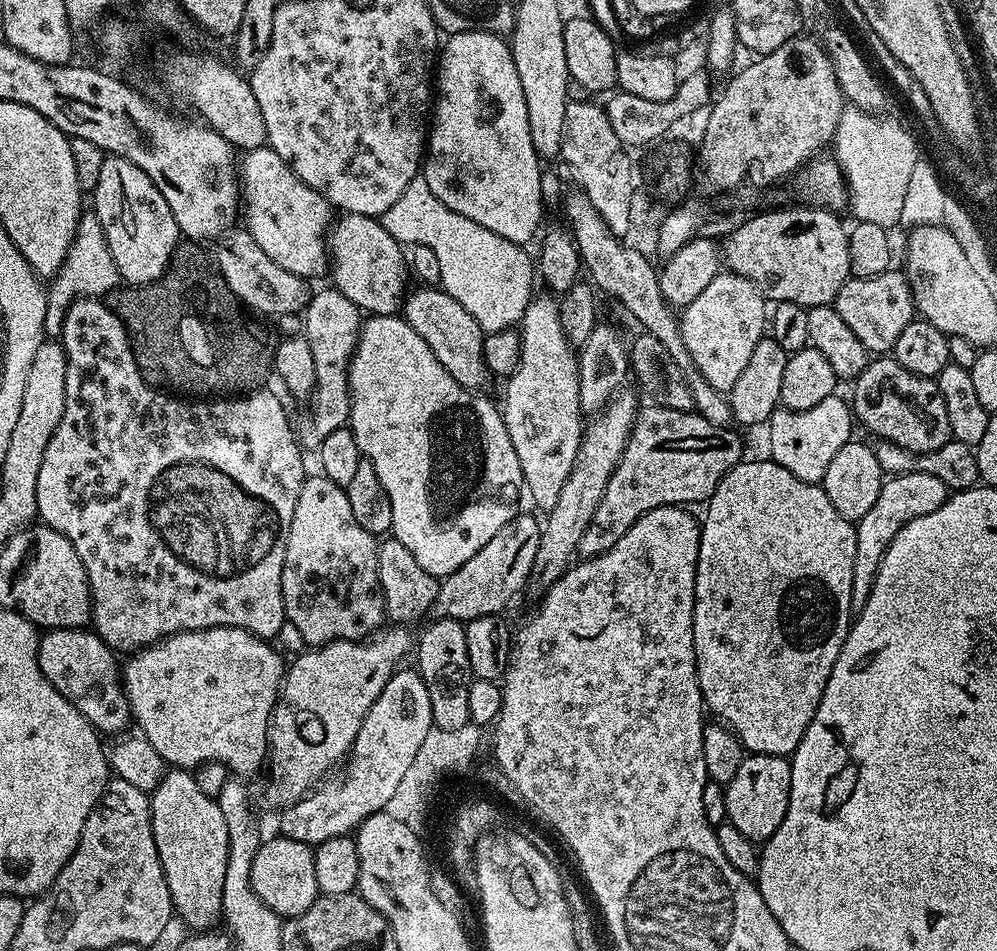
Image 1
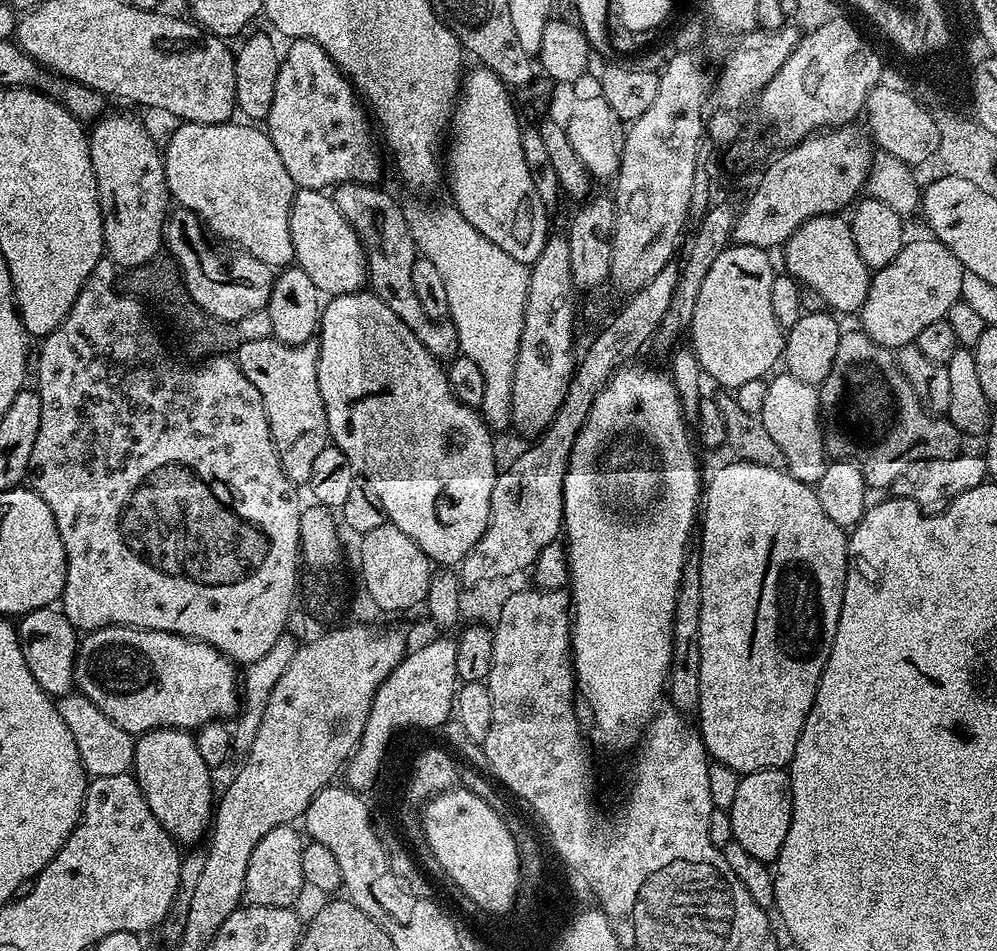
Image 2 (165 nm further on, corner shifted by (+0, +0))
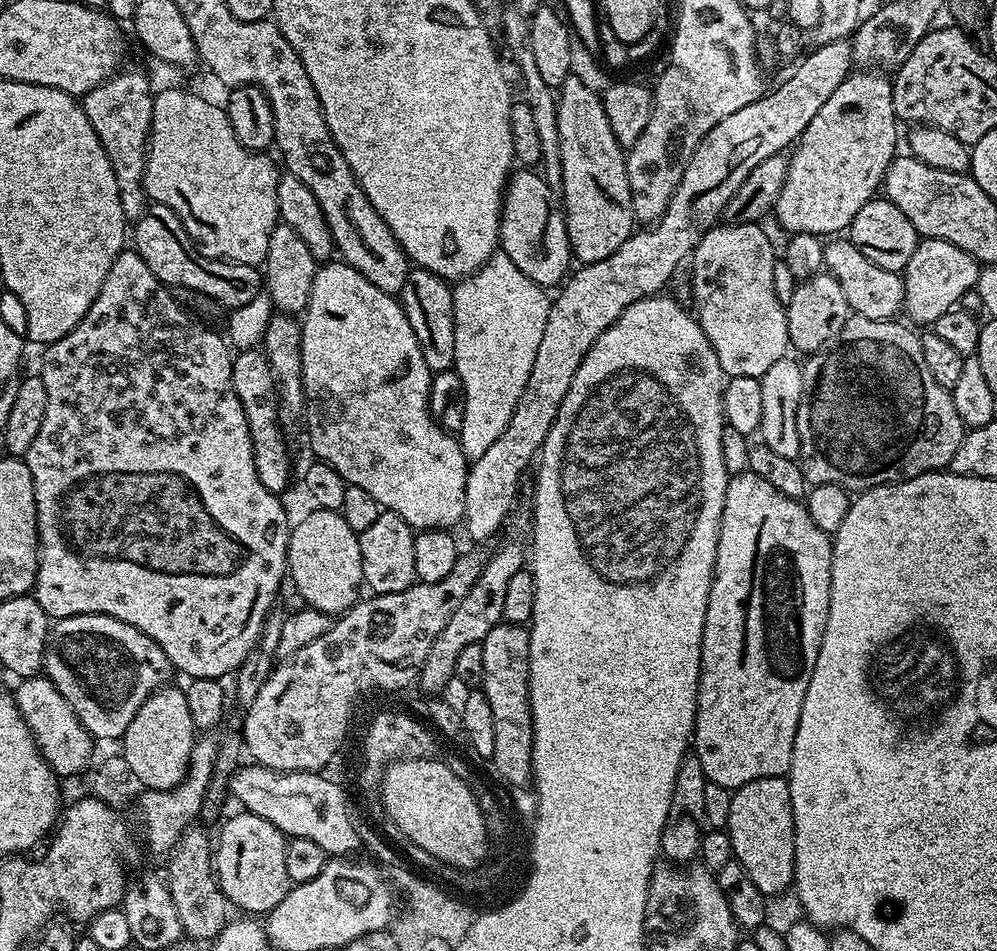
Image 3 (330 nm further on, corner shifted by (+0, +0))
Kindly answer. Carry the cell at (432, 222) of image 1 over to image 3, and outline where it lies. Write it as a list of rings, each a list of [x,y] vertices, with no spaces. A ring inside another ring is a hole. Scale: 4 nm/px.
[[[503,250],[497,251],[480,267],[473,276],[465,276],[452,288],[454,302],[454,371],[462,378],[462,386],[466,394],[466,414],[462,414],[462,426],[458,439],[465,456],[469,461],[482,458],[490,446],[494,446],[498,434],[506,430],[510,418],[514,414],[514,406],[518,406],[518,398],[522,398],[522,390],[526,390],[526,382],[530,378],[530,369],[534,366],[534,358],[538,358],[538,345],[542,342],[542,334],[546,330],[548,317],[549,293],[541,288],[510,258]]]

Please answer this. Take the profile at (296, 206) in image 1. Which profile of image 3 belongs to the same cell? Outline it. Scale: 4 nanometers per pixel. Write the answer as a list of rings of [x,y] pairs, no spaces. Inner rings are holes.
[[[164,88],[155,93],[144,167],[144,193],[149,201],[165,204],[178,214],[186,234],[205,256],[223,258],[234,264],[263,265],[270,234],[280,220],[278,184],[282,172],[273,160],[268,154],[251,152],[238,142],[234,126],[230,126],[230,118],[221,105],[219,108],[184,88]]]

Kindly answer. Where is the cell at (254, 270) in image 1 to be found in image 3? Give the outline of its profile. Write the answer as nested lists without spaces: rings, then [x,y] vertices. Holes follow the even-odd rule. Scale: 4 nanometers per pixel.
[[[149,203],[139,220],[135,221],[134,228],[134,251],[163,284],[198,290],[217,300],[226,310],[246,306],[246,302],[262,290],[262,272],[257,265],[234,264],[223,258],[205,256],[186,234],[178,214],[174,214],[174,210],[165,204]]]

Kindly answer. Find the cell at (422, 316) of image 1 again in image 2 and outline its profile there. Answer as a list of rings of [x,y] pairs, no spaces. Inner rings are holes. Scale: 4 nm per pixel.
[[[338,184],[331,189],[330,197],[364,244],[364,251],[367,252],[367,283],[374,295],[386,302],[386,306],[390,306],[390,310],[394,310],[394,314],[406,322],[406,326],[410,326],[418,342],[422,342],[432,356],[451,358],[457,355],[460,346],[456,328],[451,319],[432,320],[426,310],[422,310],[422,302],[418,302],[418,294],[414,294],[414,282],[410,282],[410,270],[418,258],[418,249],[410,234],[401,201],[396,201],[382,189],[375,184]]]

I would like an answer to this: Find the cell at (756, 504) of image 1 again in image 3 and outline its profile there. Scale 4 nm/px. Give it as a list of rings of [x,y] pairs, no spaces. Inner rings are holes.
[[[739,472],[729,479],[726,486],[726,502],[722,510],[722,522],[718,534],[718,554],[714,562],[714,578],[710,586],[710,598],[706,606],[706,626],[702,630],[702,658],[700,659],[700,685],[696,699],[696,730],[694,755],[702,762],[702,770],[709,784],[717,784],[729,790],[742,787],[746,782],[771,776],[787,777],[794,754],[794,738],[798,734],[798,722],[802,718],[802,702],[810,686],[810,674],[814,674],[814,662],[818,662],[818,650],[822,646],[822,634],[826,630],[826,618],[830,614],[830,570],[832,569],[832,542],[829,533],[814,526],[807,507],[800,500],[776,492],[766,478],[753,472]]]

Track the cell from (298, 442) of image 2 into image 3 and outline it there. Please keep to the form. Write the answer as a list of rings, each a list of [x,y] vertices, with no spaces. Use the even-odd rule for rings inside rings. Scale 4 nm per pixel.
[[[240,350],[235,353],[232,362],[232,385],[242,402],[242,410],[246,414],[246,422],[250,426],[250,438],[254,446],[254,466],[258,470],[258,482],[266,486],[266,490],[277,494],[284,494],[288,483],[292,480],[292,456],[288,453],[288,444],[284,441],[282,425],[282,413],[278,407],[278,389],[276,378],[272,375],[272,368],[268,365],[267,358],[260,350]]]

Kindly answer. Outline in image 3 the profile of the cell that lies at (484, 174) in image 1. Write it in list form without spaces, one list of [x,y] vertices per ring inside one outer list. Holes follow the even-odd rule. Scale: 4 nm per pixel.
[[[536,170],[513,171],[507,188],[504,189],[504,204],[500,208],[500,243],[499,247],[530,278],[541,288],[551,289],[551,284],[559,285],[569,275],[568,263],[573,263],[572,247],[568,244],[568,231],[564,221],[564,210],[557,193],[550,190],[550,186],[544,180],[543,175]]]

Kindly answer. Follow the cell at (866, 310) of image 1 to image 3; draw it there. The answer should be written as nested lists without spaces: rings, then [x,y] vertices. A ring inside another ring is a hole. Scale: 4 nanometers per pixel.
[[[921,239],[902,273],[904,278],[903,315],[905,317],[908,315],[907,319],[913,325],[931,326],[935,320],[942,318],[942,314],[959,305],[962,294],[975,289],[981,267],[973,256],[966,254],[966,250],[958,250],[958,246],[954,246],[949,240]]]

